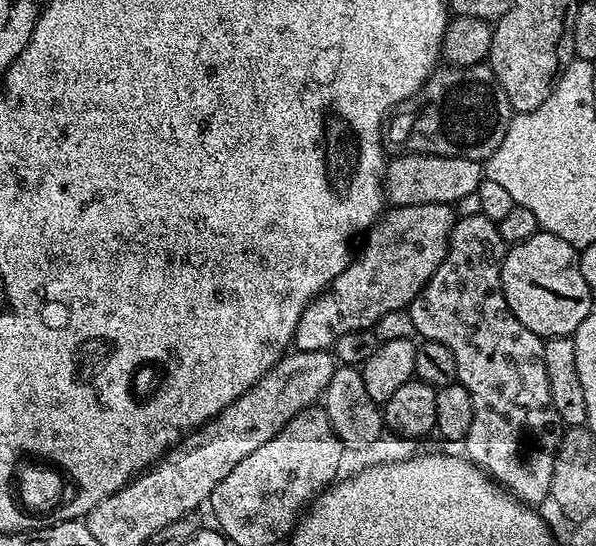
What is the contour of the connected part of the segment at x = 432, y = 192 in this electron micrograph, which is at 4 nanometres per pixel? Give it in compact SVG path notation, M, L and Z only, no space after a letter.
M436 154L398 155L386 163L383 172L383 196L392 207L420 206L421 204L445 204L451 206L462 198L471 198L485 179L483 162L461 156L437 156Z

